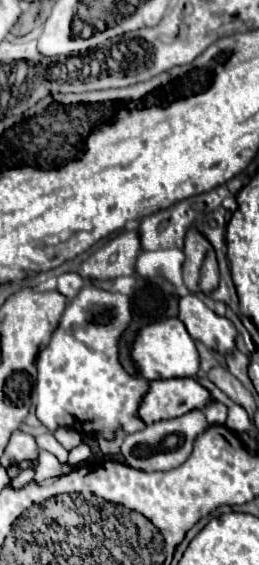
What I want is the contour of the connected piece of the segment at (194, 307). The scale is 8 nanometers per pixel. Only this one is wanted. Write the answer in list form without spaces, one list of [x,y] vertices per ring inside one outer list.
[[[188,294],[180,298],[178,318],[184,322],[186,330],[194,340],[200,340],[202,344],[220,352],[222,356],[232,354],[236,346],[234,324],[228,318],[218,316],[214,310],[210,310],[200,296]]]

